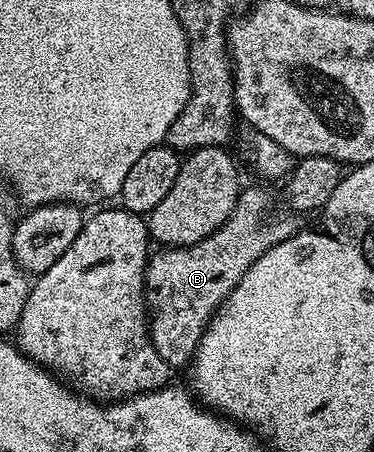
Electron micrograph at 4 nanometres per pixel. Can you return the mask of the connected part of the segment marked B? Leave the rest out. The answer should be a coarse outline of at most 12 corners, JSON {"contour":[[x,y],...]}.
{"contour":[[261,186],[192,245],[148,256],[149,332],[190,362],[207,324],[269,247],[299,232]]}

